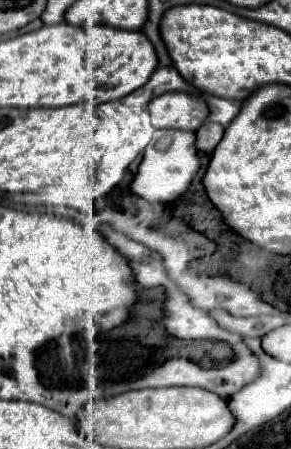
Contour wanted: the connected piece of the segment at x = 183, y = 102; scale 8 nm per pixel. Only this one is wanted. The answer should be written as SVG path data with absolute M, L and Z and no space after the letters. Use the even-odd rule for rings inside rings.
M168 92L148 104L154 128L196 132L208 116L208 106L186 92Z

